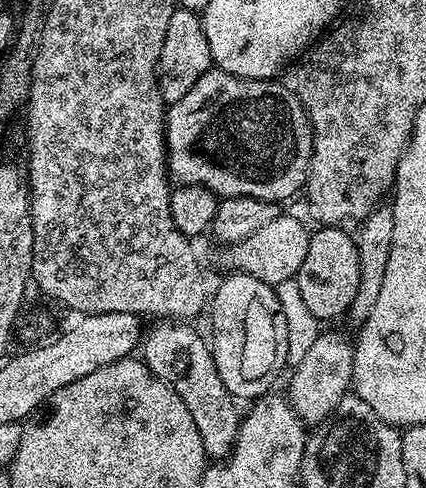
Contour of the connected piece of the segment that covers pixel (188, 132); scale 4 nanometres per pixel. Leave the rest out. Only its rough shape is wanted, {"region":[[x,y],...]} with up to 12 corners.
{"region":[[212,68],[165,110],[167,168],[220,199],[304,189],[290,85]]}

